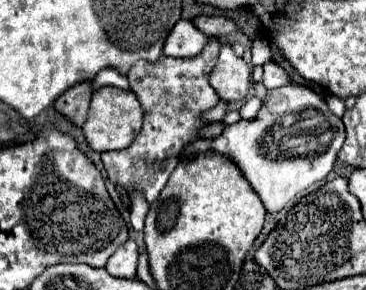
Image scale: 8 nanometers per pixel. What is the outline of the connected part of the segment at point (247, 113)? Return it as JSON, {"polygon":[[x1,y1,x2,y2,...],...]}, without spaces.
{"polygon":[[250,97,242,107,240,107,240,115,242,115,242,119,252,119,256,113,258,113,258,109,260,109,260,99,258,97]]}

